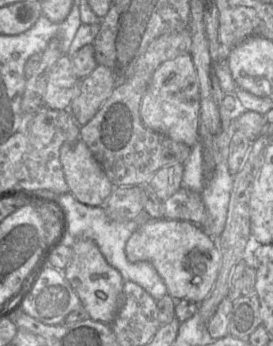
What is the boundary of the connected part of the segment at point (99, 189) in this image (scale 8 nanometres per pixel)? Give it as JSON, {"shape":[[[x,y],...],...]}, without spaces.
{"shape":[[[81,139],[62,145],[60,161],[69,193],[85,205],[103,206],[114,186],[87,145]]]}

